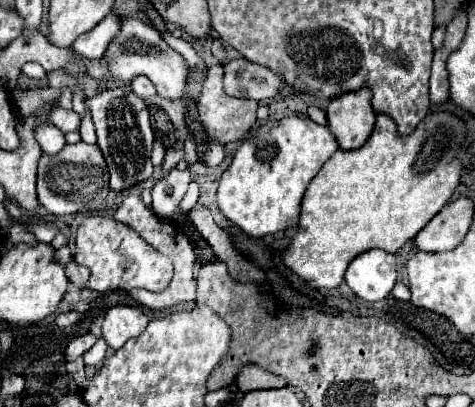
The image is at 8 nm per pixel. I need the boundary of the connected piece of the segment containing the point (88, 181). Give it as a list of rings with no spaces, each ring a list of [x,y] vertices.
[[[84,141],[66,145],[58,155],[42,155],[38,159],[38,199],[52,215],[94,213],[102,207],[110,187],[106,161],[96,145]]]

